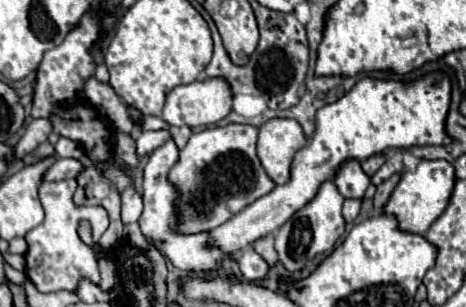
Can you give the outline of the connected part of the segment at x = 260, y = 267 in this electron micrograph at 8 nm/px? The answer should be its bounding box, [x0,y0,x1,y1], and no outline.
[236,247,268,283]

